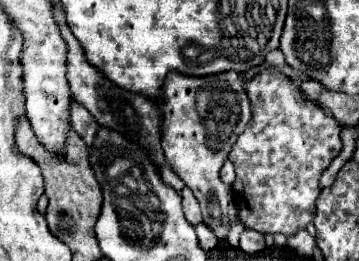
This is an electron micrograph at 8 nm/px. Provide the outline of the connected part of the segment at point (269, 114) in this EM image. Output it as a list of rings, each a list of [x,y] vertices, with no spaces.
[[[262,70],[258,76],[248,80],[244,88],[252,102],[252,120],[248,122],[246,130],[238,136],[228,156],[228,160],[236,168],[236,184],[232,192],[236,204],[240,206],[238,218],[246,228],[258,230],[262,234],[282,232],[290,236],[298,228],[306,228],[316,216],[320,174],[342,150],[340,124],[332,116],[324,114],[324,110],[316,102],[304,98],[296,84],[278,70]]]

